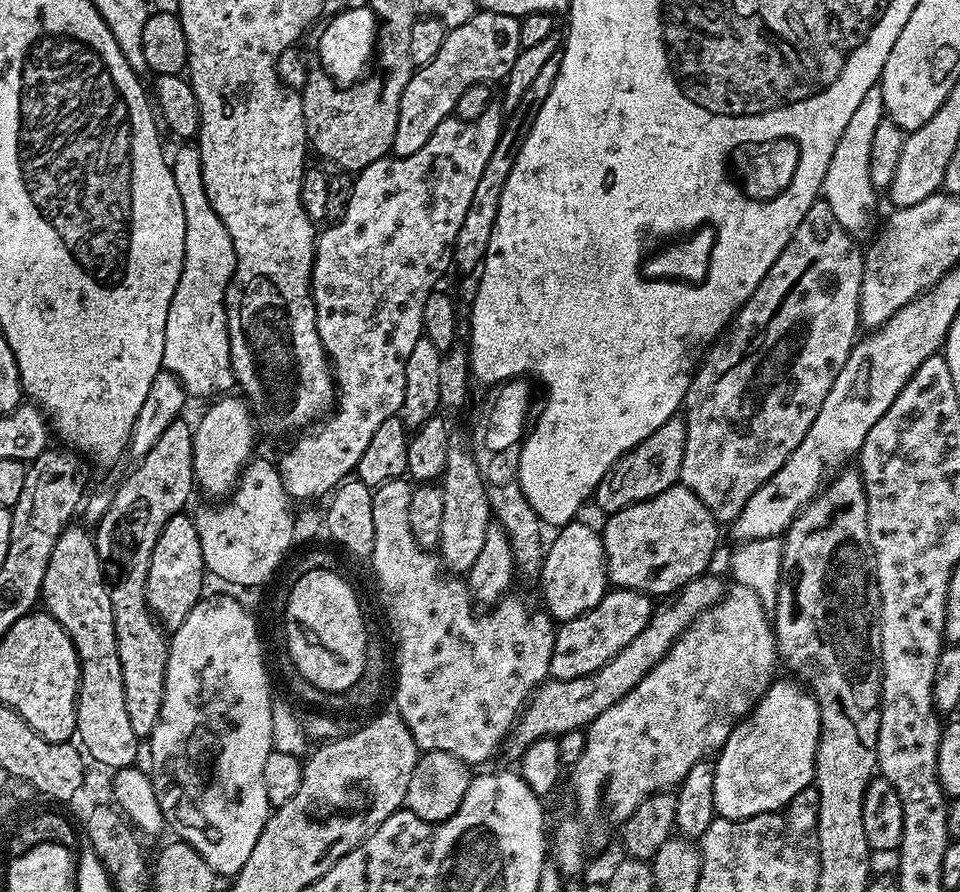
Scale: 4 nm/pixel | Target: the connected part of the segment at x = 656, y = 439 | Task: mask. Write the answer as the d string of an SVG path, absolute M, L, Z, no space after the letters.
M677 414L666 418L666 422L658 426L658 430L651 432L638 447L616 461L616 465L596 487L594 504L596 500L597 506L604 514L611 514L631 504L646 502L662 494L662 490L670 490L675 484L680 483L682 454L686 454L687 429L683 415Z

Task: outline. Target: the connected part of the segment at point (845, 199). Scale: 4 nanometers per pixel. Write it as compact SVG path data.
M880 86L870 87L866 90L861 105L854 110L848 125L842 130L834 155L830 158L830 165L827 166L826 178L823 179L822 198L830 206L834 218L841 223L842 228L853 236L859 236L871 224L878 208L879 195L869 176L870 149L875 128L885 116Z

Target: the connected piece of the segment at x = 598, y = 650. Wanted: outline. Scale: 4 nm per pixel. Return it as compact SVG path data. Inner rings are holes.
M617 587L605 591L598 606L586 610L586 614L578 614L578 618L563 621L557 627L554 654L550 654L549 677L553 680L569 680L594 674L594 670L606 666L610 658L630 646L630 642L634 642L634 638L638 638L638 634L646 630L653 611L653 597L646 592Z

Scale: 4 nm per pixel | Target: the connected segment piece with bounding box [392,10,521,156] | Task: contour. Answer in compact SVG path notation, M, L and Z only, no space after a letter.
M477 11L470 22L462 22L462 26L450 28L445 31L442 50L434 54L434 58L428 64L419 65L413 71L410 82L406 82L406 90L402 90L402 102L398 106L398 126L394 130L394 142L392 152L398 156L409 156L414 150L422 150L426 146L426 138L438 130L443 120L453 115L458 106L458 98L466 93L468 87L475 84L495 85L495 80L503 81L510 74L510 66L514 66L514 58L520 53L520 20L510 14L498 14L497 12Z

